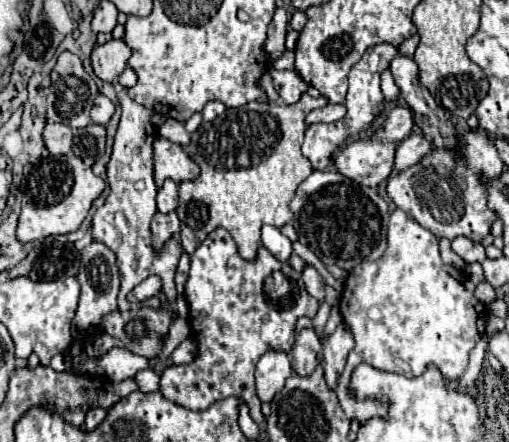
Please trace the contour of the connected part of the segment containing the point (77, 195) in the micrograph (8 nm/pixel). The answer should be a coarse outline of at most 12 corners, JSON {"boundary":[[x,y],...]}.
{"boundary":[[74,154],[24,168],[20,242],[78,230],[104,180]]}

